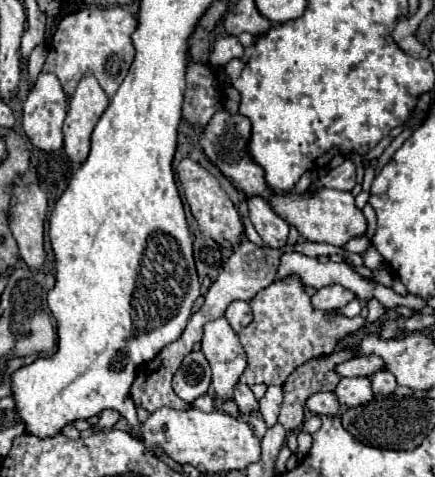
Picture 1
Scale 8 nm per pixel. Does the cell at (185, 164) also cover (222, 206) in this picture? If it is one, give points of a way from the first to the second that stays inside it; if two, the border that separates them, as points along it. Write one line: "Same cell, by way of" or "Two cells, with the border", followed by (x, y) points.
Same cell, by way of (194, 187)

